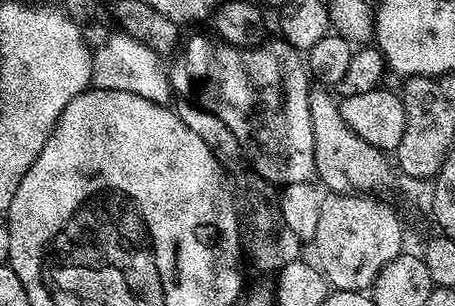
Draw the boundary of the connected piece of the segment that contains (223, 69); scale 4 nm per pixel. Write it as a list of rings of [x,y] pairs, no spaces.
[[[212,34],[192,36],[188,41],[185,39],[171,57],[172,88],[180,98],[191,98],[210,114],[222,118],[226,126],[230,126],[234,138],[238,138],[244,148],[247,163],[252,163],[256,171],[253,173],[259,179],[273,186],[312,182],[317,179],[317,175],[310,120],[310,72],[305,57],[294,46],[290,46],[283,38],[275,39],[265,39],[254,48],[235,48],[233,44],[226,44]]]

